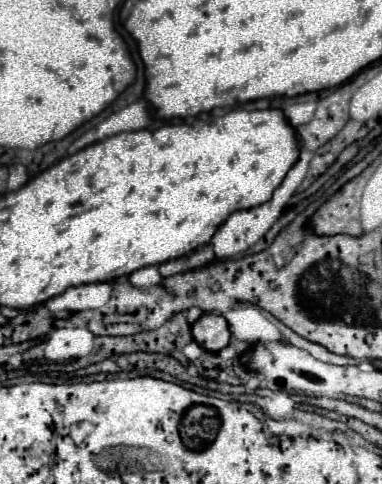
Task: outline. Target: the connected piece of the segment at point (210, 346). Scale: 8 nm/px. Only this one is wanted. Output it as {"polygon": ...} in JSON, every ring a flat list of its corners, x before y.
{"polygon":[[206,312,192,324,192,336,194,340,208,352,218,352,228,346,230,330,228,322,222,314]]}

